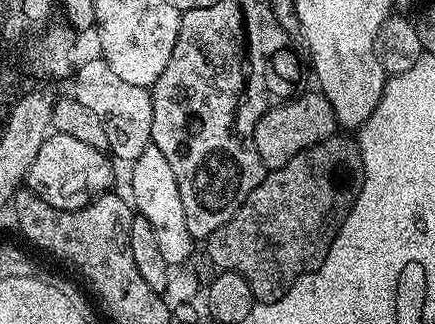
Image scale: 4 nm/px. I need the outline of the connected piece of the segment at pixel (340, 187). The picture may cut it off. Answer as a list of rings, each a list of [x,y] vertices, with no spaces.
[[[335,135],[328,141],[321,141],[304,151],[300,151],[300,155],[293,157],[284,167],[269,170],[258,186],[254,188],[252,195],[248,195],[248,199],[242,204],[240,211],[236,211],[236,215],[232,215],[232,219],[228,219],[228,223],[224,223],[224,227],[216,227],[216,231],[212,231],[212,235],[205,238],[204,245],[206,245],[206,253],[210,256],[211,263],[215,265],[213,268],[218,271],[244,275],[244,279],[248,279],[248,287],[252,287],[252,295],[255,302],[265,303],[280,299],[305,273],[313,273],[314,270],[322,266],[324,259],[328,255],[328,251],[332,247],[332,243],[336,239],[336,235],[340,231],[340,227],[344,223],[344,219],[352,211],[352,207],[360,195],[360,187],[362,186],[363,179],[362,152],[358,149],[357,140],[350,138],[349,141],[346,137]]]

